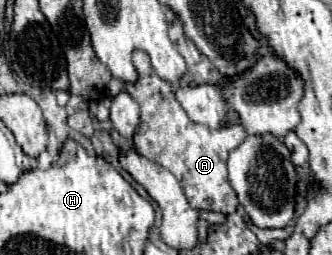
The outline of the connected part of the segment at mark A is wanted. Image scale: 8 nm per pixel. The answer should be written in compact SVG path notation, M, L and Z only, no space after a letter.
M140 49L134 51L132 63L138 71L138 81L124 83L124 89L140 105L142 119L142 125L138 125L138 129L134 131L132 147L148 161L168 169L182 183L186 199L192 207L204 211L220 211L224 215L234 213L238 207L238 197L228 181L226 163L230 151L234 151L246 139L240 121L236 121L236 115L230 113L230 123L218 131L212 131L204 125L196 125L174 99L174 87L168 81L158 79L156 73L152 73L146 53L142 53Z

